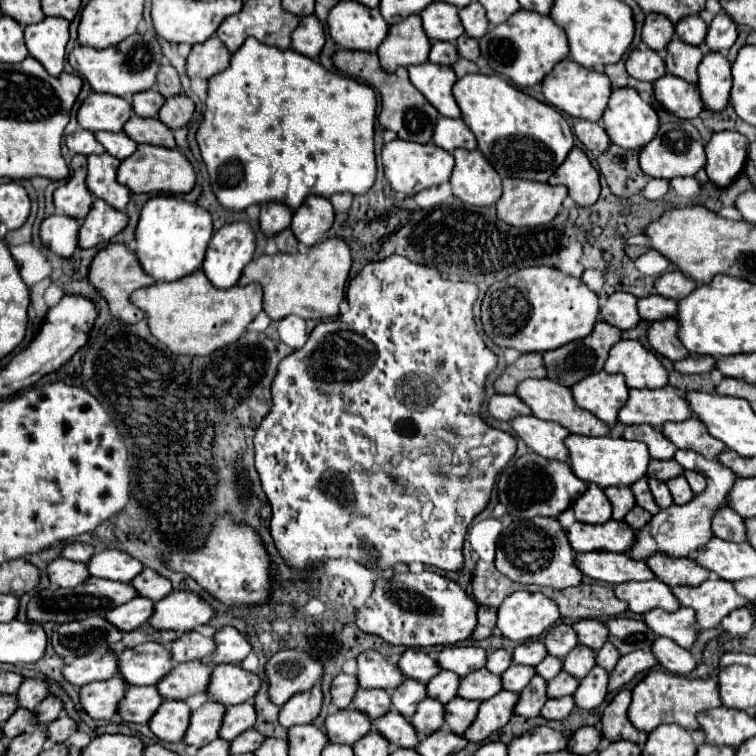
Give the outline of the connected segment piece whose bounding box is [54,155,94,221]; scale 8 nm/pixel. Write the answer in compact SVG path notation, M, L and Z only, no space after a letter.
M74 155L70 179L54 193L56 211L84 221L92 207L92 201L94 197L86 187L86 155Z

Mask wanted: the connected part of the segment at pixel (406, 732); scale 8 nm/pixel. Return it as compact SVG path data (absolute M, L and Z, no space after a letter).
M390 709L380 719L374 719L372 727L382 737L386 737L394 747L412 749L418 745L418 733L414 731L414 727L410 727L410 721L402 715L398 715L398 711L394 711L394 709Z

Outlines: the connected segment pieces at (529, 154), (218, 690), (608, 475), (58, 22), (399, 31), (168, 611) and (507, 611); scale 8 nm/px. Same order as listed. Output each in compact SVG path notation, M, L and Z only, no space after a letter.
M464 75L452 89L462 111L464 123L474 131L478 149L502 177L520 177L546 183L548 177L564 163L572 149L572 129L566 119L546 105L496 75Z
M218 665L210 675L206 695L210 695L216 703L230 707L252 699L258 687L260 687L258 675L244 671L238 665Z
M568 435L564 445L570 453L570 469L584 483L596 483L600 489L612 485L632 485L640 477L646 475L646 467L650 455L644 443L614 439L614 437L584 437L584 435Z
M46 17L42 23L28 25L26 31L28 53L44 65L44 69L58 77L64 71L66 43L70 39L68 21L62 17Z
M410 15L402 23L390 27L390 35L378 47L380 65L386 73L396 71L398 67L410 67L426 63L430 53L430 39L422 29L420 15Z
M172 591L154 605L148 625L156 631L192 631L214 617L212 607L192 591Z
M518 591L498 607L496 629L510 641L524 643L540 637L560 619L556 603L542 593Z

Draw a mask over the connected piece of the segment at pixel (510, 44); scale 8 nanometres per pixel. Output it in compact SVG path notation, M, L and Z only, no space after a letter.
M518 11L506 23L490 27L490 31L478 41L482 57L488 65L508 77L516 87L532 87L540 83L548 71L568 57L568 39L566 33L546 15L534 15L532 11Z

